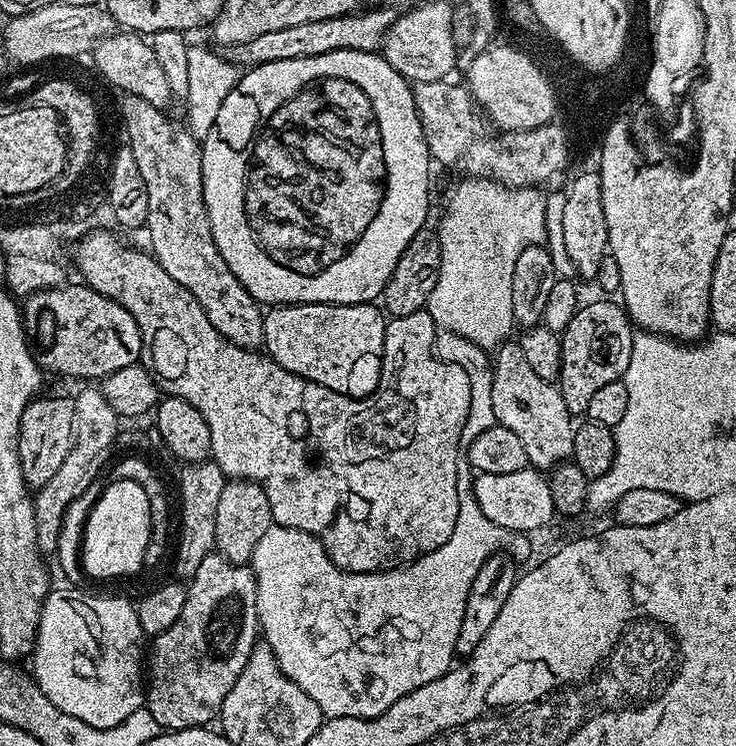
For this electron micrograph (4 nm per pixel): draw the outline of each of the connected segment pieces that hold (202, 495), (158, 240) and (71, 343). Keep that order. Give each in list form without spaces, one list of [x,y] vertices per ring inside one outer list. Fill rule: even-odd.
[[[211,458],[202,460],[200,461],[199,464],[185,463],[181,468],[184,468],[184,469],[182,469],[180,472],[180,541],[178,541],[177,544],[175,541],[174,552],[176,548],[177,574],[180,576],[184,576],[180,578],[190,578],[192,575],[196,573],[196,571],[198,570],[198,566],[202,566],[202,558],[206,558],[211,552],[213,552],[213,550],[216,547],[215,536],[214,536],[214,524],[215,524],[215,518],[217,517],[218,498],[220,498],[222,495],[222,490],[226,483],[226,477],[225,477],[224,471],[221,468],[219,468],[218,465],[216,464],[216,461]]]
[[[125,95],[123,99],[118,112],[128,119],[129,130],[132,131],[132,136],[128,139],[129,146],[132,148],[134,158],[138,158],[138,171],[146,181],[146,194],[150,198],[146,233],[148,232],[148,240],[152,243],[151,255],[155,256],[162,270],[166,270],[166,274],[174,278],[174,282],[178,282],[182,287],[188,288],[190,294],[194,294],[198,306],[206,310],[206,318],[210,318],[210,326],[214,326],[214,330],[222,334],[222,338],[226,338],[239,348],[263,349],[264,312],[261,305],[256,303],[256,299],[242,286],[242,282],[234,278],[230,266],[226,266],[222,254],[218,254],[218,246],[214,246],[210,218],[204,205],[201,141],[187,127],[175,128],[164,117],[165,113],[161,109],[150,106],[150,102],[129,95]]]
[[[68,282],[47,293],[46,307],[53,312],[54,316],[53,342],[46,352],[48,364],[54,371],[61,372],[64,376],[77,376],[78,379],[84,380],[80,382],[96,382],[114,374],[114,370],[122,370],[122,366],[141,363],[146,345],[138,330],[138,322],[134,322],[130,310],[126,310],[118,302],[98,294],[83,282],[77,284]]]

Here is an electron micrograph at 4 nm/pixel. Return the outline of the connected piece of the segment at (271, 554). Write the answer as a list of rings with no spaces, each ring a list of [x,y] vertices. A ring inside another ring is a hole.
[[[461,466],[458,470],[456,485],[458,486],[458,522],[454,522],[454,534],[450,534],[441,548],[433,552],[427,552],[419,560],[407,565],[396,566],[391,570],[383,572],[343,572],[326,554],[320,540],[310,534],[306,534],[297,528],[287,528],[281,524],[273,522],[266,534],[258,541],[258,546],[254,548],[250,561],[252,573],[256,576],[256,619],[259,631],[262,633],[263,643],[271,646],[272,652],[276,655],[278,666],[288,677],[297,684],[318,706],[324,711],[328,718],[362,718],[372,720],[376,716],[381,716],[398,698],[418,690],[418,686],[426,686],[426,682],[434,682],[442,678],[448,669],[453,667],[454,659],[457,655],[456,643],[458,642],[458,630],[462,626],[462,614],[466,614],[466,598],[470,594],[470,586],[474,578],[478,578],[478,570],[491,561],[496,555],[495,552],[510,538],[510,532],[502,526],[495,525],[494,522],[486,518],[482,509],[475,500],[475,490],[473,488],[474,472],[471,467]]]

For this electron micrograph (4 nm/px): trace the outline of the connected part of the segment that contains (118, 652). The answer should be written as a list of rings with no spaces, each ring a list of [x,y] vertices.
[[[53,587],[40,607],[36,642],[30,653],[31,675],[58,710],[82,718],[82,722],[95,728],[113,728],[146,704],[146,680],[142,675],[146,637],[142,622],[138,622],[136,604],[120,596],[91,596],[79,587],[61,587]]]

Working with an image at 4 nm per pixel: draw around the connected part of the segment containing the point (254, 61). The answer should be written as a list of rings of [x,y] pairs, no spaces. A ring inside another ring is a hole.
[[[368,8],[365,12],[355,10],[347,16],[299,23],[290,29],[262,34],[262,38],[254,38],[250,42],[233,44],[227,49],[226,56],[233,64],[247,70],[266,62],[282,62],[286,58],[314,58],[318,54],[330,54],[334,50],[376,52],[383,45],[384,38],[396,17],[397,13],[391,12],[388,8]]]

